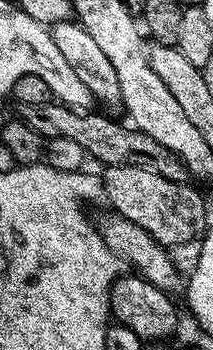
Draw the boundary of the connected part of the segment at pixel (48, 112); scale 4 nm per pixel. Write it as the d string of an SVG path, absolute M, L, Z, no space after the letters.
M20 102L16 106L16 114L34 133L52 140L66 139L102 162L105 167L136 165L150 167L161 177L168 178L169 181L185 183L189 179L190 173L181 158L174 152L168 151L148 134L130 126L121 128L116 121L100 114L77 112L65 104L49 103L36 105L30 102Z

